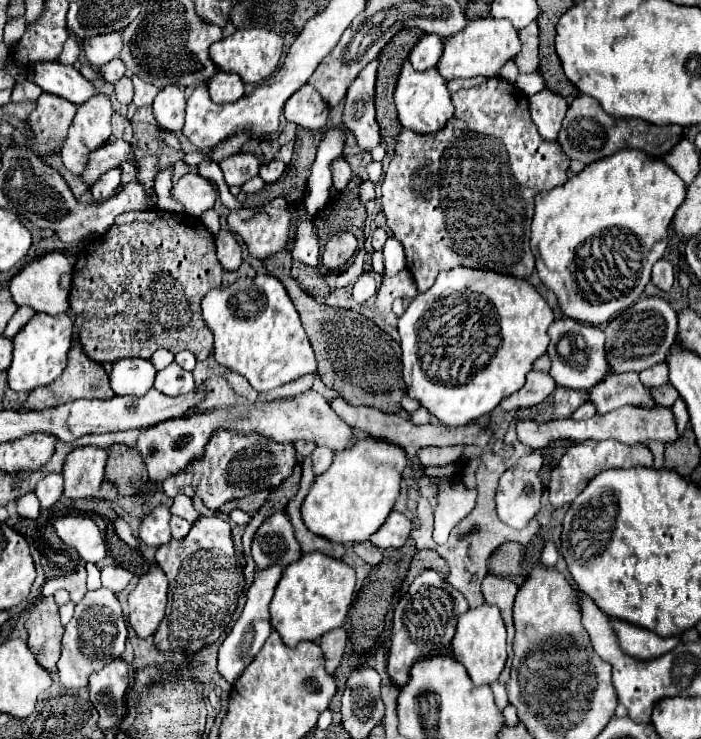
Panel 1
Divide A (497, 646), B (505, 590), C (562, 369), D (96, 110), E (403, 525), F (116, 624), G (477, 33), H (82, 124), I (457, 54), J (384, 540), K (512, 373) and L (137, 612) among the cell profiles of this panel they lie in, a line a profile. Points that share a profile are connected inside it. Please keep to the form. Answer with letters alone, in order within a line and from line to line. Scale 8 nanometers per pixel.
A
B
C
D H
E J
F
G I
K
L

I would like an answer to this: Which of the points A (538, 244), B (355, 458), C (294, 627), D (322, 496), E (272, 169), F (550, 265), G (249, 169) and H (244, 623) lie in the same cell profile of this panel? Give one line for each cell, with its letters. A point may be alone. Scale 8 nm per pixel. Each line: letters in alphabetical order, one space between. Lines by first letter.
A F
B D
C
E
G
H

